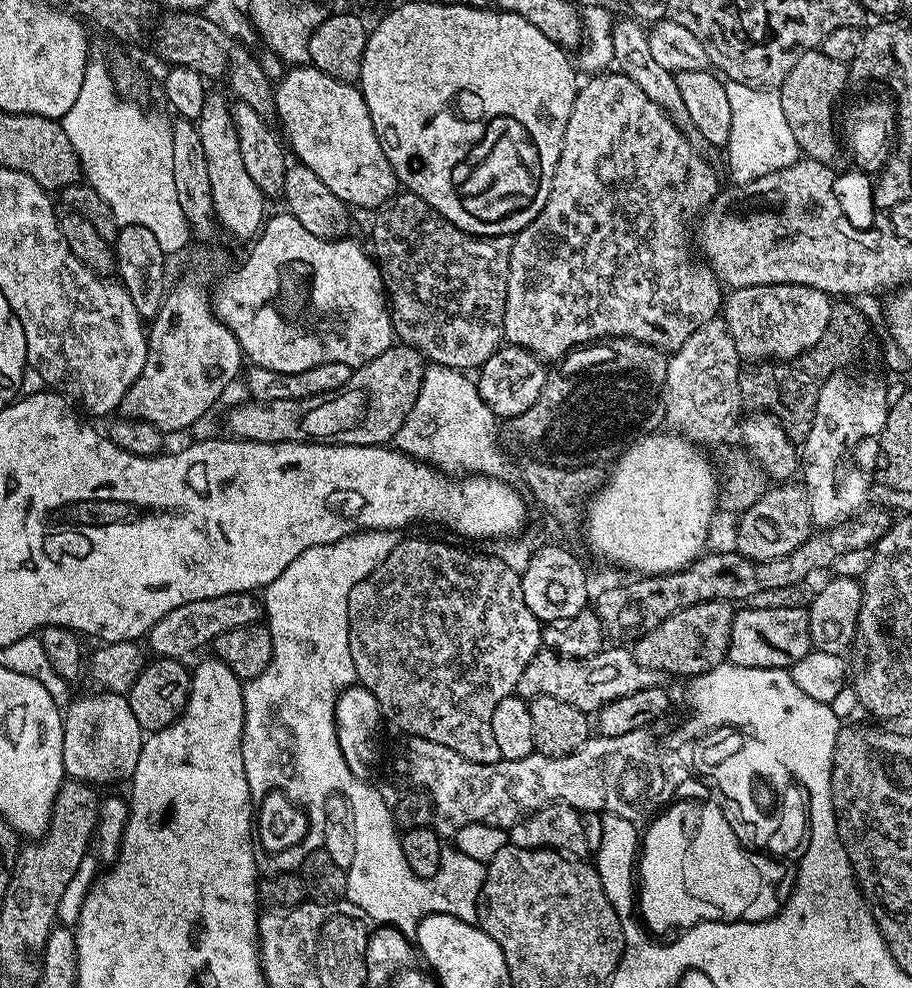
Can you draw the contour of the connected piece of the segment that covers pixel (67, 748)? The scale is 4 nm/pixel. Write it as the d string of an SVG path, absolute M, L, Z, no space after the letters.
M103 690L94 692L93 696L84 696L81 700L73 699L64 712L62 760L65 777L82 780L93 786L112 784L115 780L131 781L134 770L138 766L138 754L142 754L146 733L138 726L138 718L134 718L128 705L127 695Z

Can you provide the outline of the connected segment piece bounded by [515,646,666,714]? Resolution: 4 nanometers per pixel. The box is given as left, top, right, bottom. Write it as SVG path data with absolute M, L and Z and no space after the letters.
M612 646L616 648L605 647L603 651L596 656L574 657L562 656L553 650L541 650L536 653L536 657L522 670L522 678L518 678L518 686L515 695L525 698L534 696L549 696L550 698L562 698L562 702L570 702L570 706L578 706L578 710L589 714L595 714L601 708L605 708L610 702L618 698L626 698L628 694L638 694L638 690L655 688L665 683L666 677L662 672L651 672L642 666L632 656L631 651L624 646Z

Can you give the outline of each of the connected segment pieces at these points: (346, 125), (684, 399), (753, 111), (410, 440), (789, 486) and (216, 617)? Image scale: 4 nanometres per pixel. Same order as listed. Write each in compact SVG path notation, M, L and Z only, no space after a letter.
M292 66L287 69L285 74L274 88L274 112L278 117L280 115L280 124L284 127L282 131L283 139L286 141L287 147L290 149L299 163L304 164L310 170L314 170L314 174L318 174L318 178L322 178L322 182L326 185L326 190L330 190L330 194L334 194L342 201L343 204L356 208L372 208L371 210L379 210L387 200L392 199L398 191L398 181L394 170L390 166L390 162L386 158L386 154L382 150L382 142L378 142L378 134L374 130L374 122L370 118L370 110L364 101L364 95L361 94L359 87L355 83L347 80L335 80L326 75L322 70L311 66Z
M714 318L703 324L683 346L668 356L664 383L664 415L679 435L693 444L723 444L737 431L740 412L740 367L742 361L734 338L730 338L723 319Z
M727 81L726 95L730 103L730 138L726 145L730 172L737 185L762 178L765 174L796 164L801 150L787 125L782 111L781 96L777 89L754 88L742 83Z
M432 364L422 373L418 398L410 414L406 414L406 422L402 422L394 444L407 456L414 456L442 472L511 481L512 464L496 441L496 424L497 416L482 402L482 394L478 394L471 375L458 368Z
M780 482L769 487L768 493L746 509L739 520L734 548L747 560L782 558L802 546L814 532L808 510L808 493L796 482Z
M251 593L220 595L218 598L188 602L170 610L170 614L160 618L146 637L153 655L165 659L185 659L184 656L196 651L200 646L207 647L218 634L228 630L240 629L244 625L257 623L262 616L259 599Z

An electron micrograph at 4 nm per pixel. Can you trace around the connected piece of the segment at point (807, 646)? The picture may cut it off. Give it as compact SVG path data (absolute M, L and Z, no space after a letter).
M744 606L744 608L735 613L732 618L732 625L730 626L730 646L728 647L727 663L734 666L750 666L751 668L786 668L792 669L798 662L802 662L802 658L806 658L808 652L813 651L812 639L810 638L810 622L808 621L807 607L801 608L748 608L752 606Z

